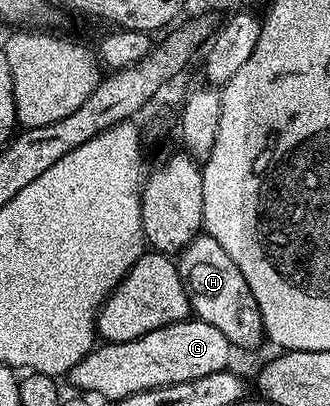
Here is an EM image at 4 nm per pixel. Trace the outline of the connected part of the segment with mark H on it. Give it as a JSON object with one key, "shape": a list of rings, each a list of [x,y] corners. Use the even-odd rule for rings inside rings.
{"shape":[[[200,234],[177,257],[178,273],[186,285],[186,296],[190,299],[190,307],[197,319],[208,322],[208,326],[216,326],[224,338],[235,349],[254,348],[263,343],[262,315],[260,306],[256,306],[256,298],[252,298],[252,290],[248,290],[248,282],[244,282],[244,274],[240,274],[240,266],[232,262],[232,257],[216,238],[208,234]]]}

